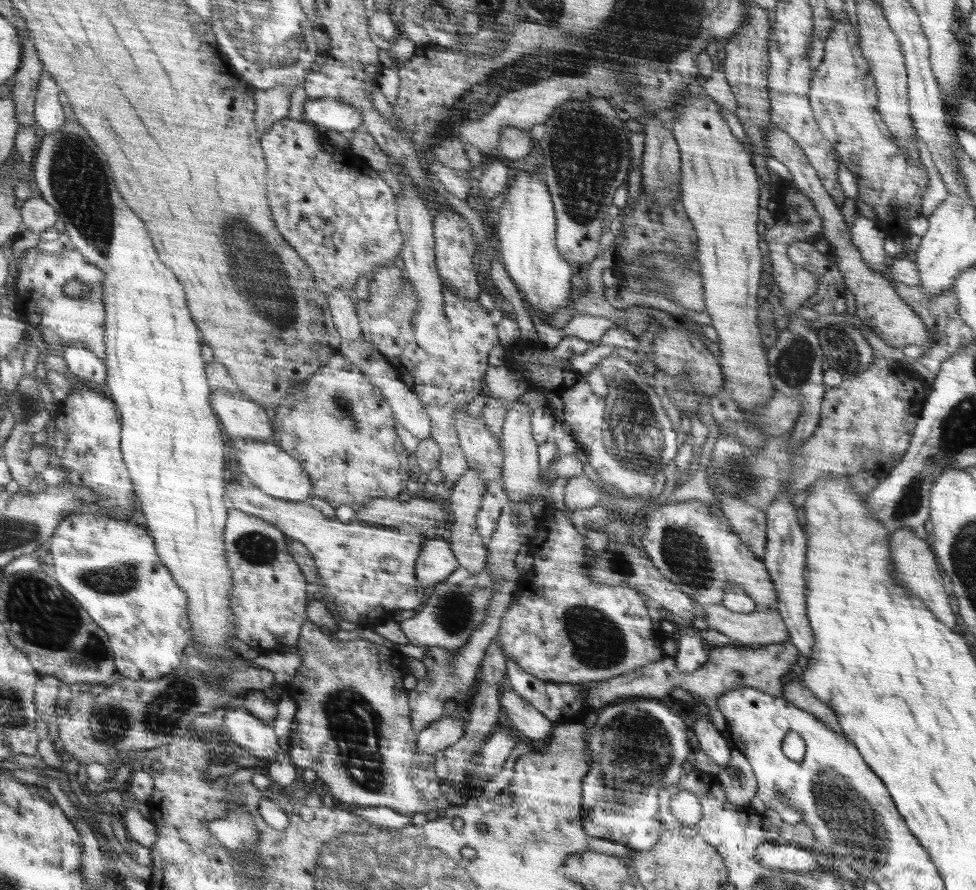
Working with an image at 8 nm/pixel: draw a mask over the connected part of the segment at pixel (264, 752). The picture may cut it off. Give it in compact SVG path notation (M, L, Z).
M243 706L230 708L224 720L228 737L255 757L270 762L283 756L272 724L256 718Z

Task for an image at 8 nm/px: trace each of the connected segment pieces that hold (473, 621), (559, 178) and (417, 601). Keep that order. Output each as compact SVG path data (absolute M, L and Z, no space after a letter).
M462 566L456 568L443 584L427 590L427 604L424 604L424 608L418 610L414 618L402 623L401 628L409 643L428 647L438 646L449 652L459 650L484 619L484 612L493 592L490 589L492 583L494 578L490 576L488 566L484 566L480 574L470 574Z
M604 98L564 101L544 126L546 130L538 144L544 153L542 175L546 177L548 192L559 217L559 253L569 263L587 267L598 252L602 226L586 224L602 224L606 210L612 206L614 192L628 176L630 134L624 130L618 113Z
M230 473L227 480L227 491L231 507L267 520L287 536L294 537L298 542L304 544L316 562L316 572L318 572L318 578L324 582L322 586L327 589L325 590L327 596L335 600L335 614L338 621L348 621L355 623L359 628L371 629L379 622L383 622L386 611L416 610L416 606L420 606L424 602L424 596L412 594L412 592L416 592L416 594L424 592L424 589L421 588L422 584L414 576L415 563L418 562L420 551L423 550L423 545L427 540L446 536L446 530L442 531L437 528L420 531L418 527L412 527L412 525L385 527L384 525L362 523L360 520L342 523L336 517L327 518L323 513L314 509L310 503L278 499L265 493L263 489L256 488L256 485L245 482L244 478L234 478Z

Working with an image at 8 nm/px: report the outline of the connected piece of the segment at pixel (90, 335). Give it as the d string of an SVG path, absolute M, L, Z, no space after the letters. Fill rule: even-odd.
M40 248L27 250L20 261L16 278L18 317L41 330L53 330L67 347L84 343L94 350L102 360L108 358L107 351L107 296L104 291L106 271L92 263L80 250L44 252ZM72 280L84 281L92 287L88 297L70 298L64 286Z

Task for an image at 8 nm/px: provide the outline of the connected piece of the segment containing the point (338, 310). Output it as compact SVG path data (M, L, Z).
M348 290L332 292L327 296L327 303L330 305L332 314L335 315L336 328L339 329L344 342L362 340L362 329L355 306L350 300L350 292Z

